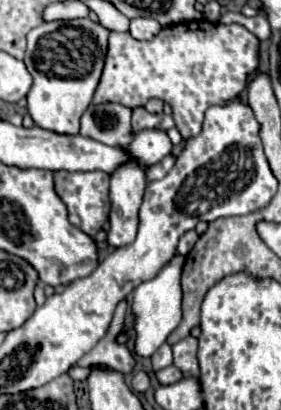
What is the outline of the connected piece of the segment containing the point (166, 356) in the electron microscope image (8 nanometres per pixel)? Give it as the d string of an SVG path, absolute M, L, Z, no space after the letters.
M162 344L158 350L152 356L152 370L154 372L158 372L160 368L166 368L166 366L170 366L173 363L173 355L172 348L170 348L170 344Z

